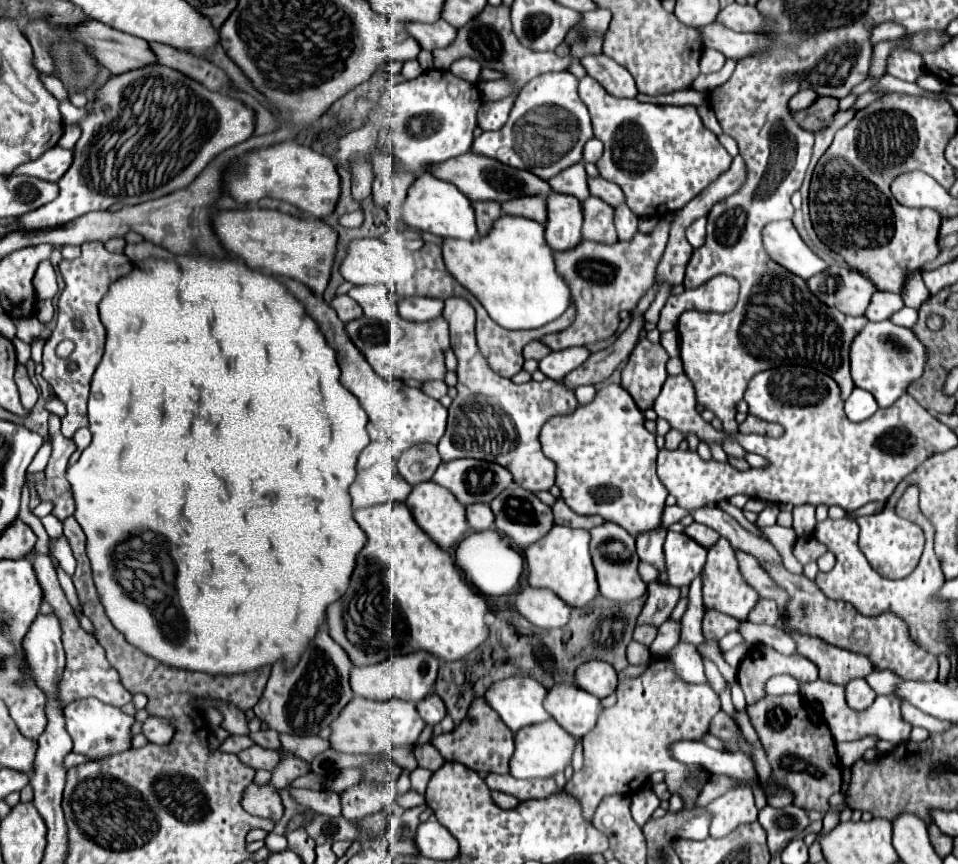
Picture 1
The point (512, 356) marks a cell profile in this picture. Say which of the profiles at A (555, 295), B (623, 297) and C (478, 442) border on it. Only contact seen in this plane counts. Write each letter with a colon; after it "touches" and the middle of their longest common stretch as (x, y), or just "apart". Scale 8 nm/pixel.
A: touches (521, 329)
B: touches (564, 328)
C: touches (481, 351)

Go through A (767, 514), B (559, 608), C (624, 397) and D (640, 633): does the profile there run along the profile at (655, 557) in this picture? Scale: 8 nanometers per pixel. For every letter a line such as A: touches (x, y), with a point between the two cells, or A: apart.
A: apart
B: apart
C: touches (649, 531)
D: apart

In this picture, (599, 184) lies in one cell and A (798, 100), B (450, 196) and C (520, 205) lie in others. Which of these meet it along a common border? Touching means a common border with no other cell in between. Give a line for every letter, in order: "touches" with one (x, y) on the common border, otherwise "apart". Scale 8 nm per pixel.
A: apart
B: apart
C: apart

